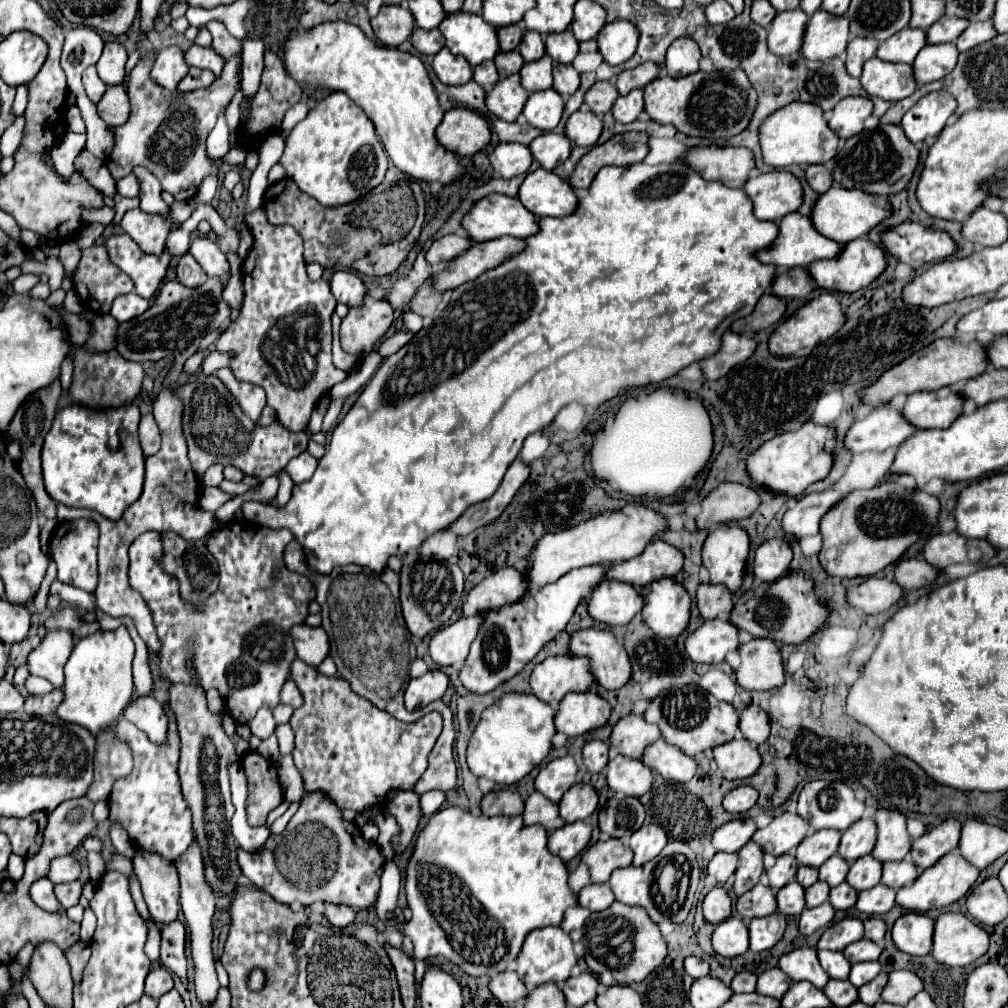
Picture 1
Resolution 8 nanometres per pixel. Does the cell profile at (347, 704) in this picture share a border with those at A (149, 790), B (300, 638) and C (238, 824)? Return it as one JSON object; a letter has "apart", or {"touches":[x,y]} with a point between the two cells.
{"A":"apart","B":{"touches":[306,662]},"C":"apart"}

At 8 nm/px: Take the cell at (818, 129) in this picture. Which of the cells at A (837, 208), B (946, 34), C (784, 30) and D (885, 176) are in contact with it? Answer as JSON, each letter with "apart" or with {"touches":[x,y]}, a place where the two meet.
{"A":"apart","B":"apart","C":"apart","D":{"touches":[836,152]}}

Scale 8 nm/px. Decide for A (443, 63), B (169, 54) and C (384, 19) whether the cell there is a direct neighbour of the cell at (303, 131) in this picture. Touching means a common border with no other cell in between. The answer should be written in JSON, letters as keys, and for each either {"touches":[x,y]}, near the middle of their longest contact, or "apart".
{"A":"apart","B":"apart","C":"apart"}

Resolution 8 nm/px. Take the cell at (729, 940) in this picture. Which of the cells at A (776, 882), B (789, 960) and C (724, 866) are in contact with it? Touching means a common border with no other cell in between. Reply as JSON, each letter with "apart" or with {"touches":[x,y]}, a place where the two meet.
{"A":"apart","B":"apart","C":"apart"}

